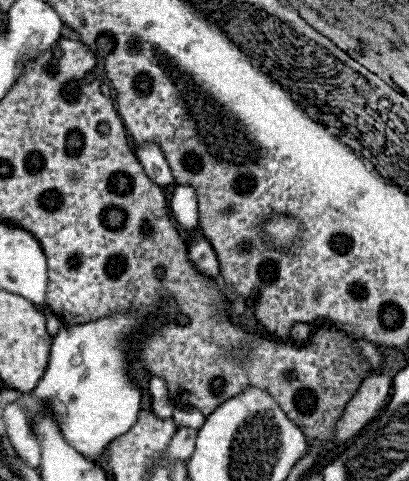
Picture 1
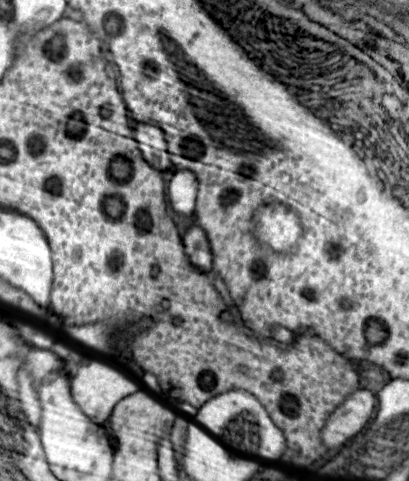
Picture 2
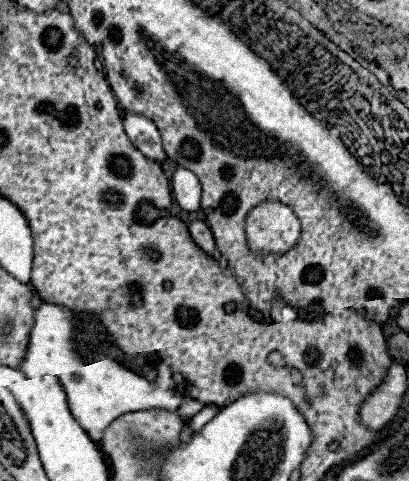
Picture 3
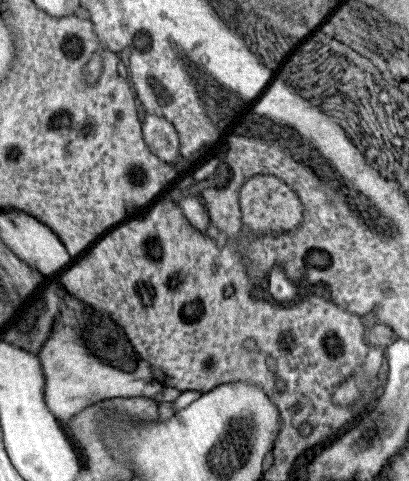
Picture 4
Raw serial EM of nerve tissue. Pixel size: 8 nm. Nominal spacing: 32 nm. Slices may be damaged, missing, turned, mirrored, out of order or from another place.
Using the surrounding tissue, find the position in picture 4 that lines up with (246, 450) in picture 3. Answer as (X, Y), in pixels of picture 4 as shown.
(222, 436)

